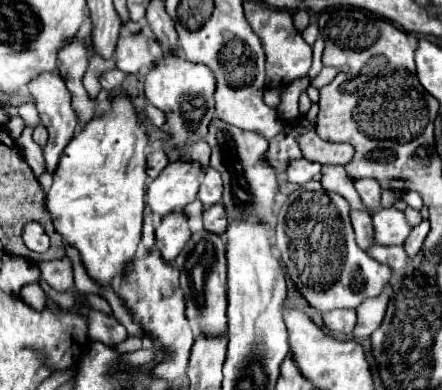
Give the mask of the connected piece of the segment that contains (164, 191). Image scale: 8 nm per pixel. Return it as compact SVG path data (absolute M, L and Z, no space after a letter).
M187 160L169 162L169 166L147 184L147 206L159 216L183 210L197 198L201 186L201 168Z

